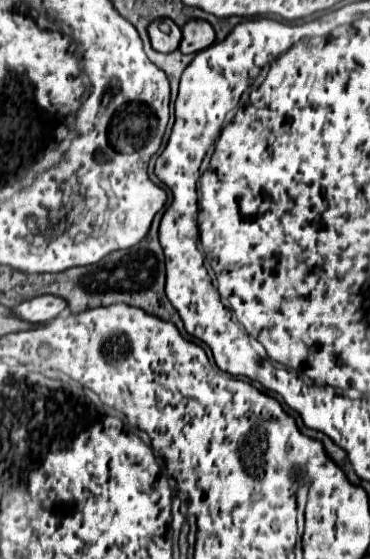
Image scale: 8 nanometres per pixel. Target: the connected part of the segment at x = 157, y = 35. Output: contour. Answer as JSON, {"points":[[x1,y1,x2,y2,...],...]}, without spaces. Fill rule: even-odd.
{"points":[[154,21,150,23,148,27,148,35,150,35,150,41,152,41,152,47,160,53,174,53,182,41,182,33,180,33,180,27,172,21,170,23,170,33,164,33,160,29,160,21]]}

